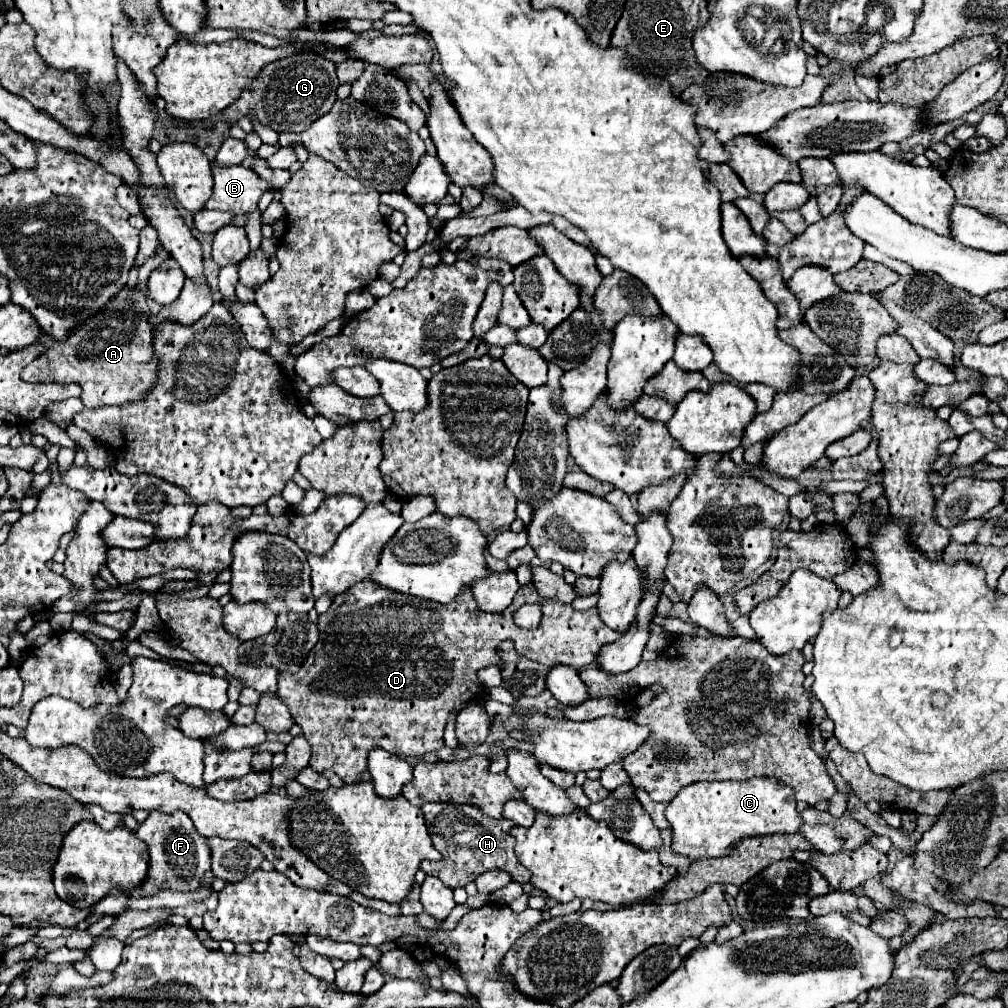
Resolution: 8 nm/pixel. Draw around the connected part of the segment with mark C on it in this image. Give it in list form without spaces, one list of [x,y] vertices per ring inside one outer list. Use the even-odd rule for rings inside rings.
[[[772,776],[750,780],[696,782],[682,788],[666,806],[666,820],[672,828],[672,848],[690,860],[728,854],[728,848],[744,836],[796,832],[802,816],[796,810],[792,786]]]

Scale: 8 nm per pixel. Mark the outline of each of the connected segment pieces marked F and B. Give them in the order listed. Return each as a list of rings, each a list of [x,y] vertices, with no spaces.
[[[182,810],[172,814],[150,812],[148,818],[138,826],[136,836],[146,842],[150,862],[148,862],[148,880],[144,880],[144,896],[152,896],[162,888],[168,890],[198,890],[200,874],[210,870],[212,854],[206,836],[198,834],[192,826],[192,820]]]
[[[212,164],[214,190],[204,208],[232,210],[234,214],[248,214],[256,208],[262,192],[270,188],[254,170],[242,166]]]

